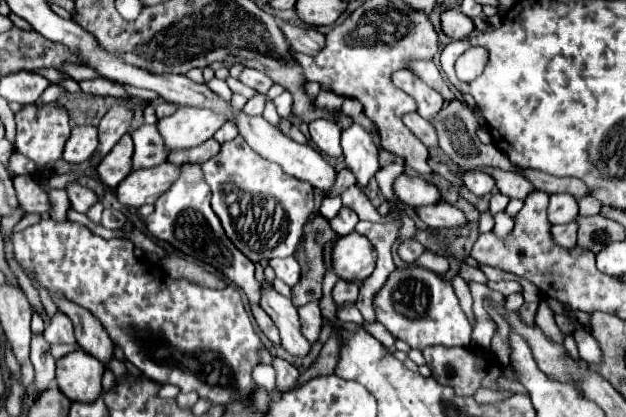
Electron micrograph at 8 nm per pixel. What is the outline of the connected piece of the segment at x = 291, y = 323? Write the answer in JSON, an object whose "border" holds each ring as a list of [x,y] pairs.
{"border":[[[267,283],[261,285],[261,307],[269,313],[269,317],[275,321],[279,333],[281,333],[281,345],[285,347],[287,353],[293,357],[307,357],[313,343],[307,341],[301,333],[301,321],[295,305],[279,295],[275,289],[267,287]]]}

